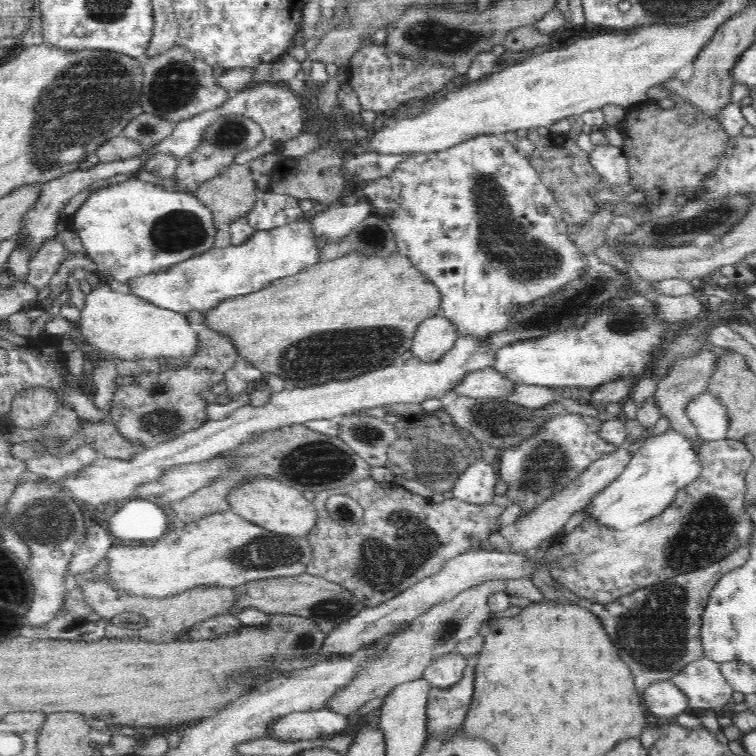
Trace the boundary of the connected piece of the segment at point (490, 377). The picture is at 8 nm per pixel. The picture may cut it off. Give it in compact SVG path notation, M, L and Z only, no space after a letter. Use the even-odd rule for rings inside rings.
M488 366L483 370L466 374L454 386L453 392L458 396L468 398L508 397L514 392L516 385L512 380L505 378L494 368Z

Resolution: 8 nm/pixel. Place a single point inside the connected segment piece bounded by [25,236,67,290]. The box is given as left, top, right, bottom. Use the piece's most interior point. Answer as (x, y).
(48, 258)

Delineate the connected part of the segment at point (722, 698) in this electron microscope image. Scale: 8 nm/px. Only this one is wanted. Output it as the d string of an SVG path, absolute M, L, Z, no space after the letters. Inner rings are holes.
M704 656L700 660L689 662L671 681L688 697L688 712L694 714L696 710L713 710L730 703L735 691L723 677L719 663Z

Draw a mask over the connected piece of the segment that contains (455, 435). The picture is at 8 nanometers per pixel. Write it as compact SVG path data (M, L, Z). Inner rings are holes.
M422 412L419 415L406 415L395 422L398 438L388 446L386 467L396 476L416 478L436 493L450 491L458 477L478 459L466 440L454 426L442 423L436 417Z

